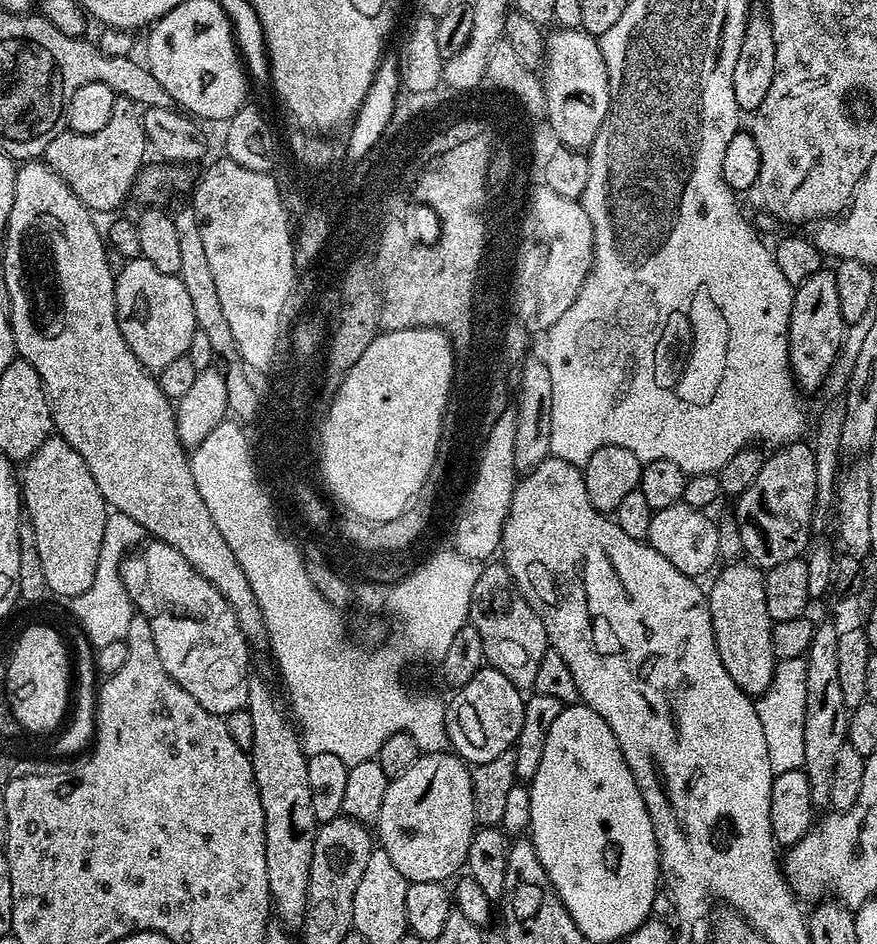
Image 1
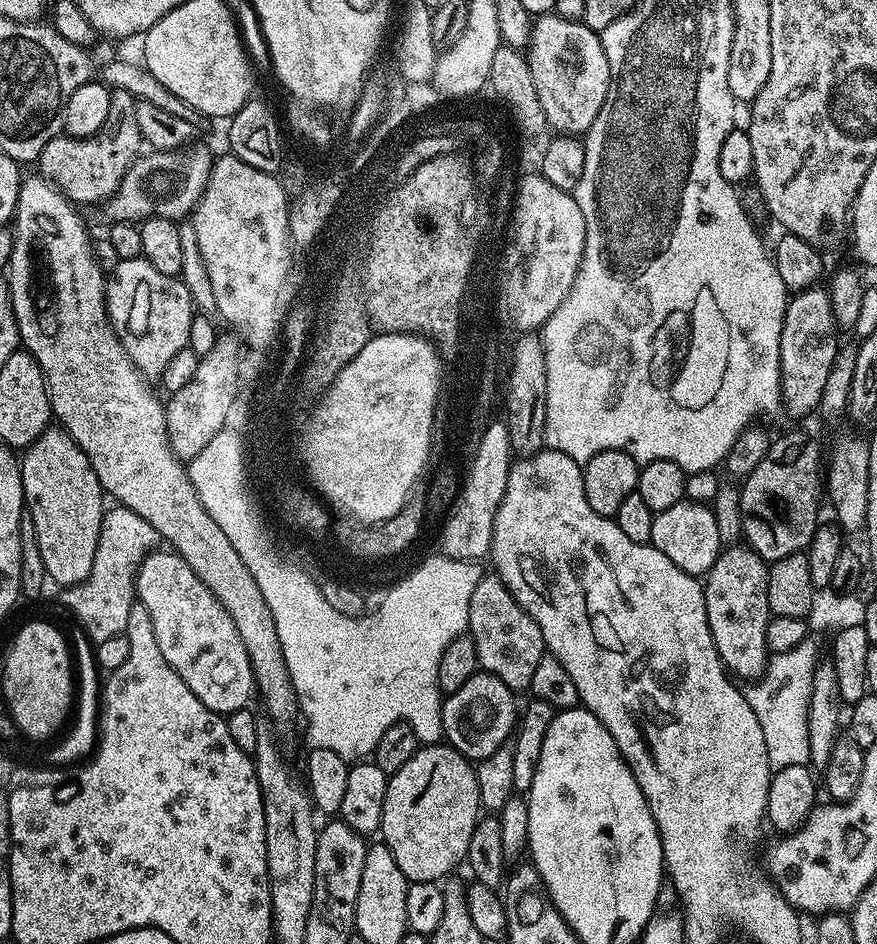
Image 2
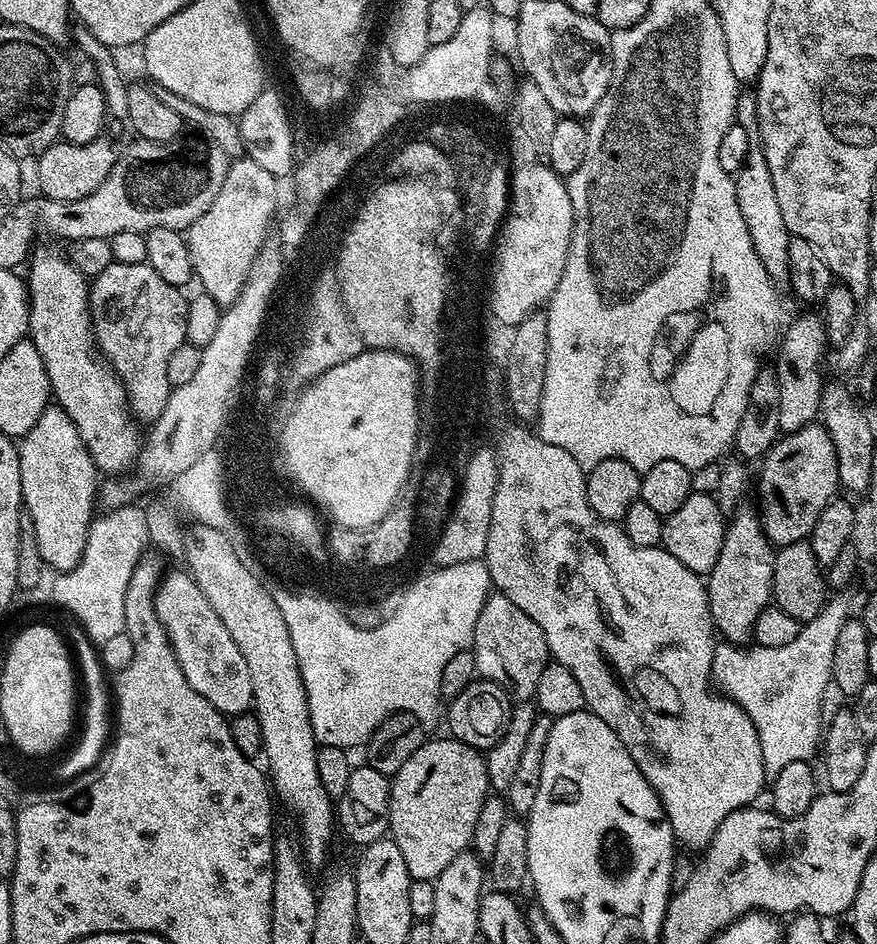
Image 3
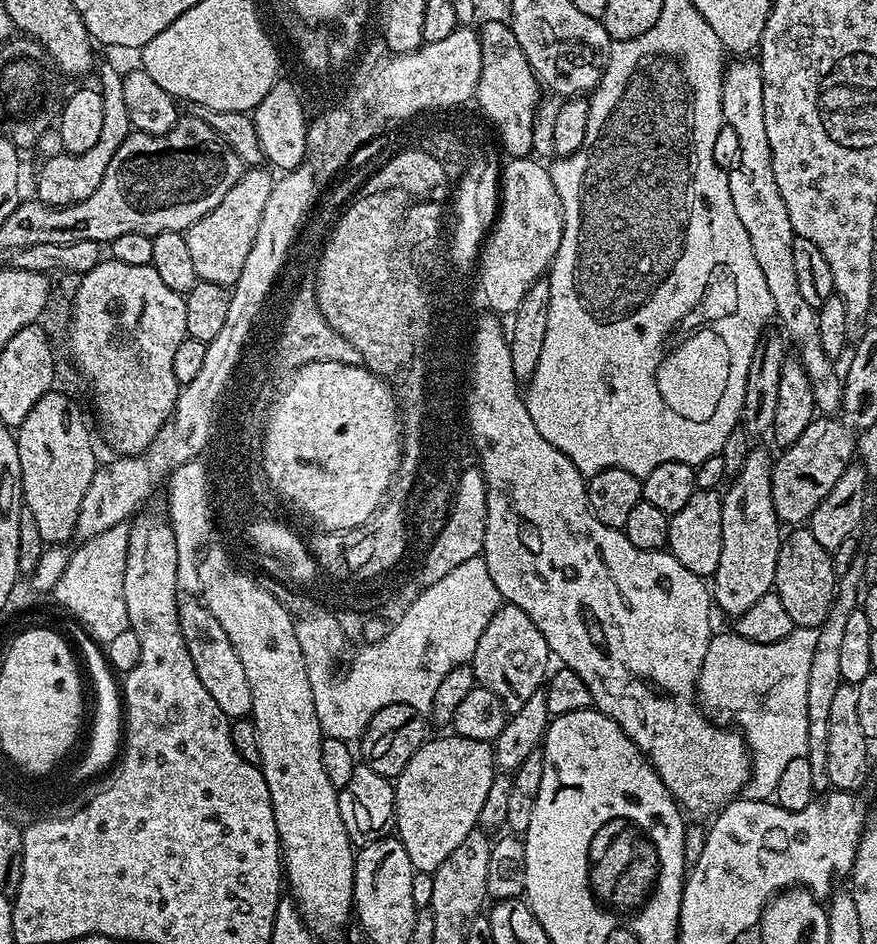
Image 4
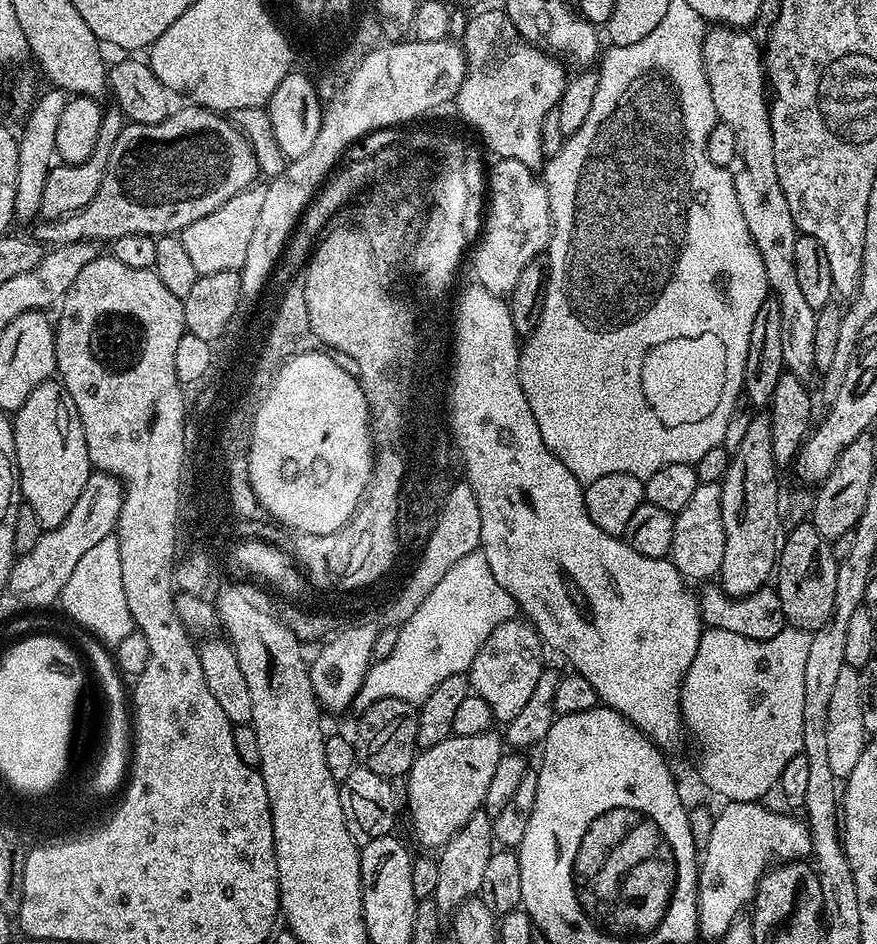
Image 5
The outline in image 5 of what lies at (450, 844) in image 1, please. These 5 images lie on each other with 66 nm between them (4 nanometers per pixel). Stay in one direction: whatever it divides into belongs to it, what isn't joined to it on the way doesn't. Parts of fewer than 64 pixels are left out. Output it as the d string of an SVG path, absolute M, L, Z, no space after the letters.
M496 730L473 736L453 734L438 742L438 746L417 751L412 769L408 771L406 783L408 783L408 816L412 819L412 832L422 847L433 850L443 848L446 842L450 842L450 838L454 838L454 834L458 834L458 830L462 830L462 826L473 814L483 809L486 790L505 751L505 737Z

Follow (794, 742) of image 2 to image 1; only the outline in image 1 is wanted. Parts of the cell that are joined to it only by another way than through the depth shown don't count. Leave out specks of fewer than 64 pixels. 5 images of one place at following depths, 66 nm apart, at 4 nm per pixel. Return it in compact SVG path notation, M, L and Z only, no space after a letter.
M804 658L780 660L776 673L767 690L755 701L758 719L762 721L762 730L766 734L766 750L770 750L770 766L773 773L786 770L801 770L806 762L806 738L804 723L806 722L806 678L808 662Z

